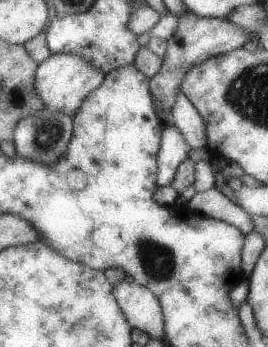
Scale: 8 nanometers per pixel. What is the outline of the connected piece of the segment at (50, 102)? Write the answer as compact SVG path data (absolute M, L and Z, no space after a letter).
M51 54L46 60L37 64L33 87L35 95L38 96L44 107L73 117L83 98L98 88L104 77L97 68L80 57L69 54Z

